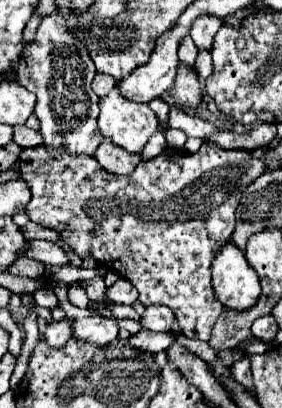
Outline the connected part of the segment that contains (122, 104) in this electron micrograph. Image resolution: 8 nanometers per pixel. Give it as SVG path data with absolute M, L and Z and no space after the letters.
M115 85L113 91L99 101L99 109L101 109L101 113L99 113L101 133L105 137L111 137L115 145L123 147L129 153L141 153L145 143L149 141L149 137L159 129L157 127L157 115L151 111L149 103L135 103L135 101L123 97L119 93L119 85Z

